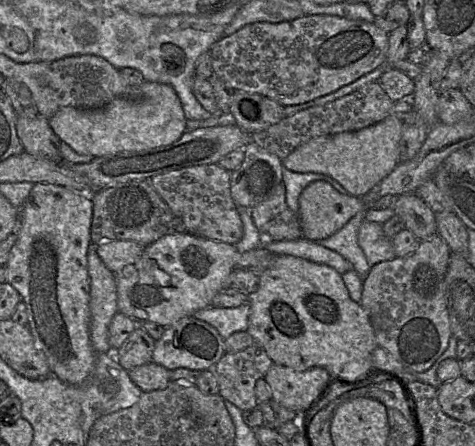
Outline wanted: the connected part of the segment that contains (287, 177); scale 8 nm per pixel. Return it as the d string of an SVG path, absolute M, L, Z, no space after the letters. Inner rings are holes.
M283 166L282 182L286 187L286 203L288 207L298 215L299 197L304 188L315 181L325 181L331 184L340 194L347 194L347 191L335 179L328 175L319 173L297 173Z

